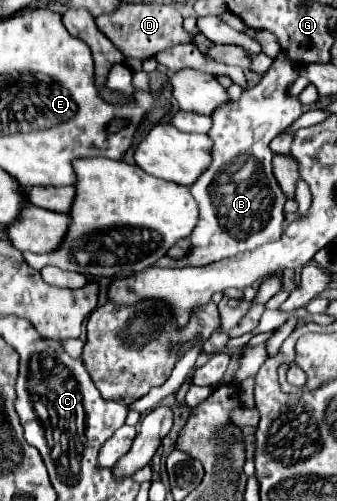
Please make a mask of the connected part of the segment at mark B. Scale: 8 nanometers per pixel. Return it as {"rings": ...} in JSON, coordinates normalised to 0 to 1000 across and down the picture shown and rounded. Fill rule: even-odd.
{"rings":[[[828,106],[774,162],[733,178],[703,206],[668,206],[632,222],[632,250],[614,265],[632,281],[626,325],[567,369],[567,389],[591,405],[591,445],[561,473],[567,493],[549,513],[507,517],[490,509],[454,533],[620,529],[834,473],[846,389],[804,341],[798,285],[899,226],[887,194],[858,190],[858,170],[881,154],[887,130]]]}

